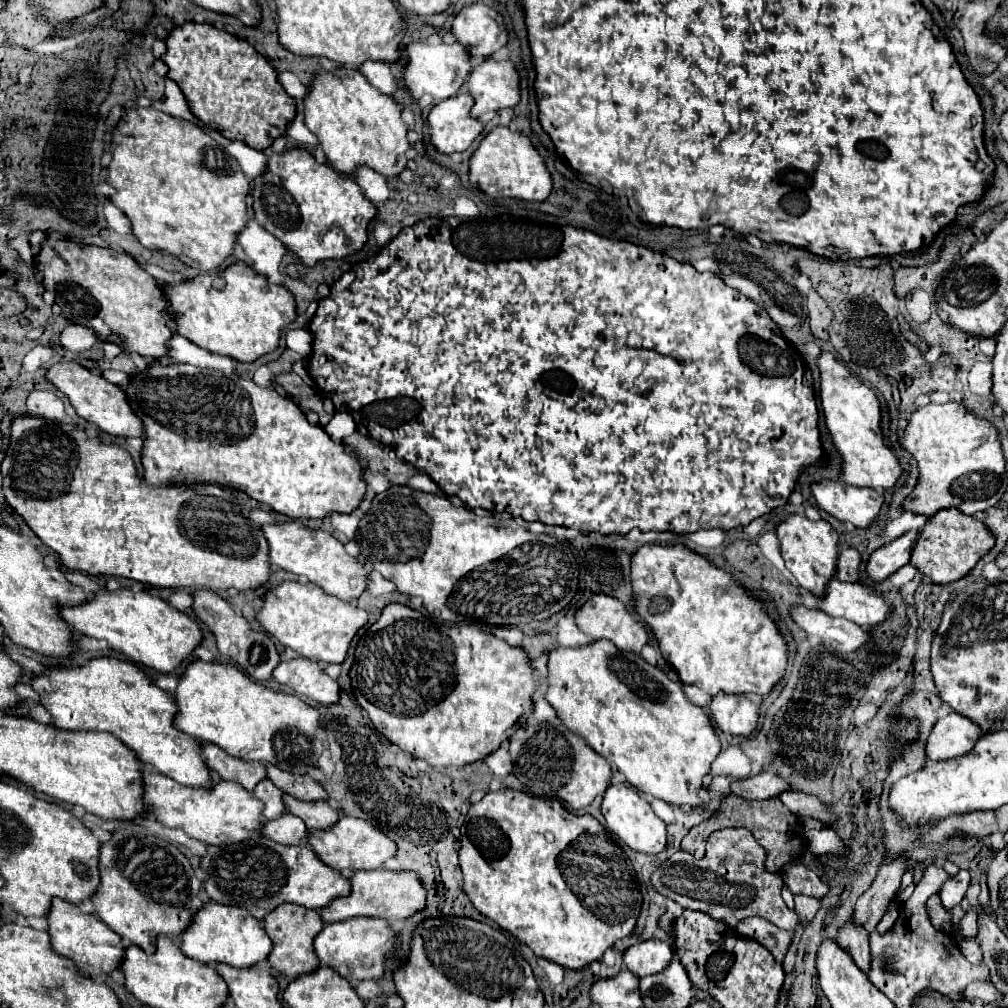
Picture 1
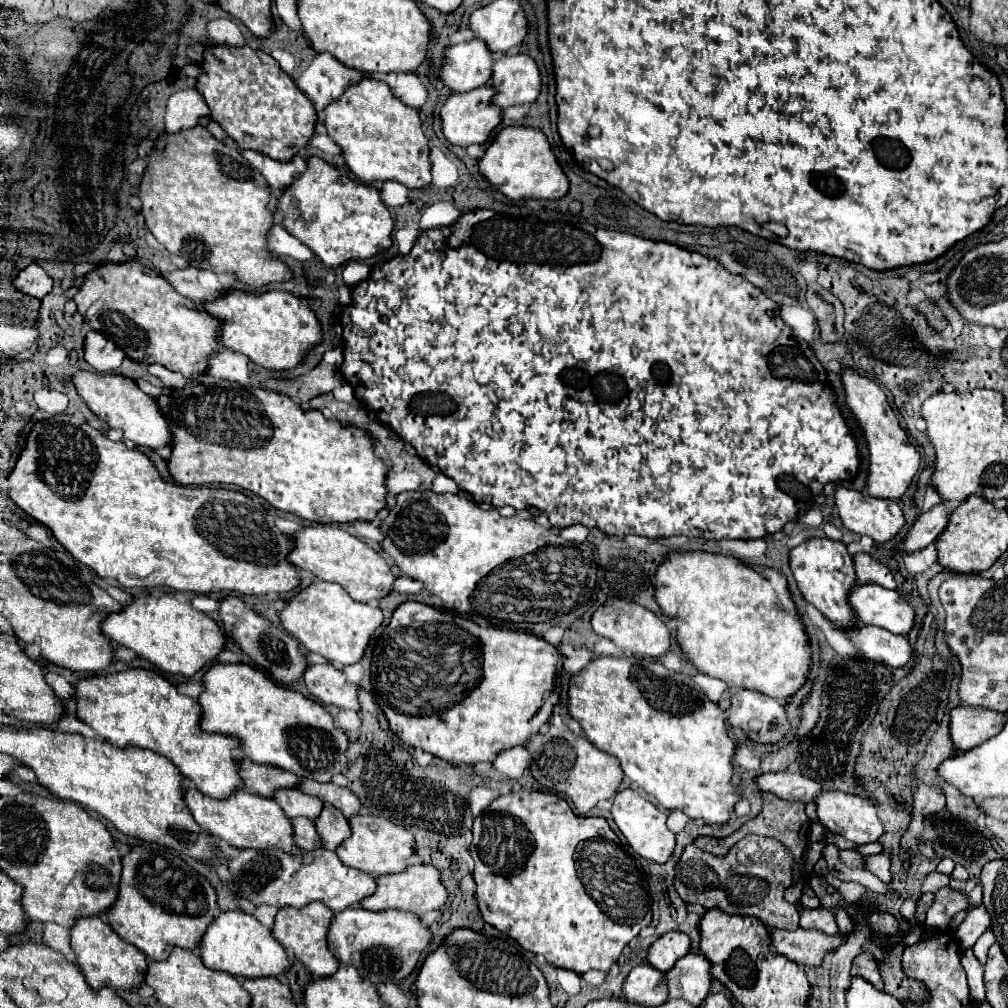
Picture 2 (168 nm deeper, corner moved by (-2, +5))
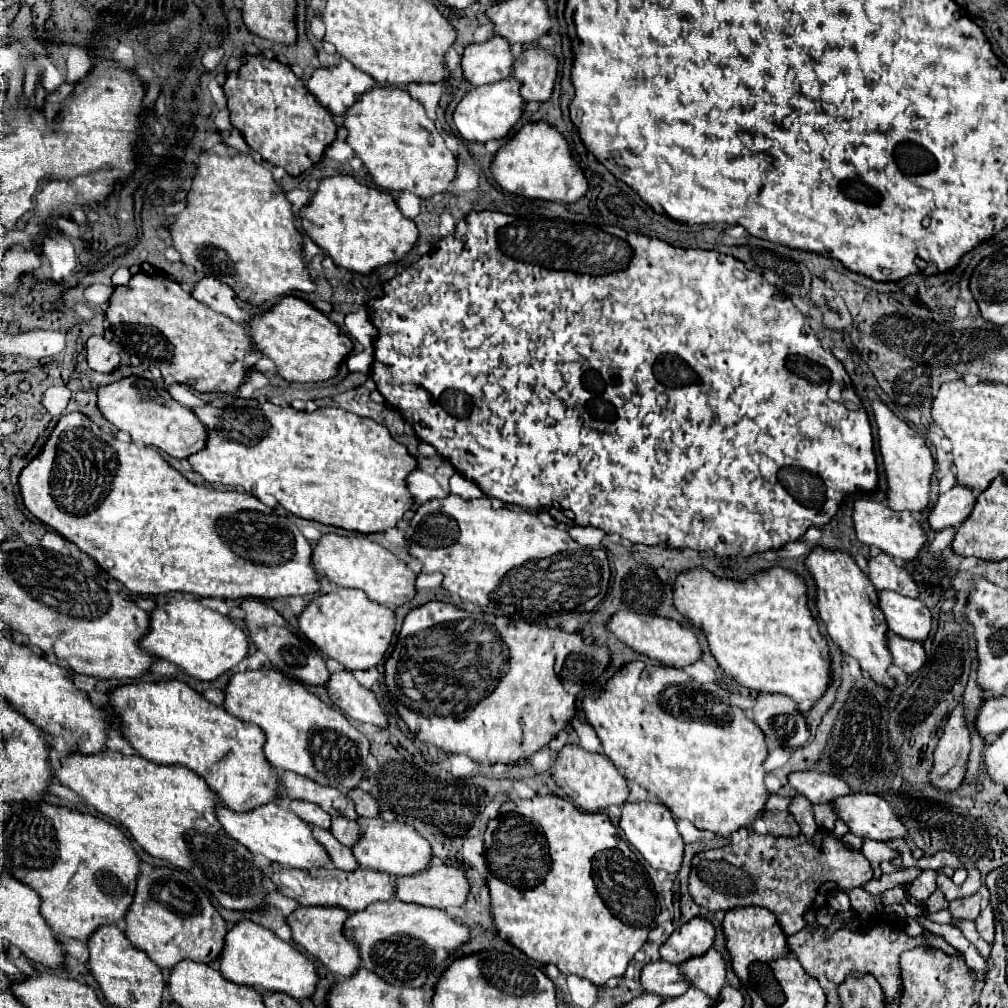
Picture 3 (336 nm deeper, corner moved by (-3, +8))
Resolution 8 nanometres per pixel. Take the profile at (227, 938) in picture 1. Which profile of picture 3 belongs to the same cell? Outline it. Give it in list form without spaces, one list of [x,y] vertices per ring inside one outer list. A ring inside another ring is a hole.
[[[239,921],[227,933],[225,949],[219,957],[219,969],[223,977],[231,983],[257,987],[269,993],[287,993],[295,1001],[309,999],[319,983],[319,973],[313,961],[299,953],[291,943],[281,941],[275,933],[251,921]]]

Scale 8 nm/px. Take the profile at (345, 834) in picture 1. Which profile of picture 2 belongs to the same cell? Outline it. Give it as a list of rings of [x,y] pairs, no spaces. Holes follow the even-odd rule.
[[[354,814],[348,822],[352,834],[336,848],[336,854],[342,860],[342,864],[372,874],[374,878],[406,870],[406,860],[414,854],[414,836],[406,828],[372,814]]]

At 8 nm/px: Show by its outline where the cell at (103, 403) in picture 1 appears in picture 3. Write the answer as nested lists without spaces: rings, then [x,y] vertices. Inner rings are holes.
[[[125,377],[97,391],[99,411],[113,423],[117,429],[127,431],[135,445],[149,445],[165,451],[175,459],[187,459],[193,453],[205,449],[207,443],[207,427],[195,417],[195,413],[183,405],[179,405],[167,389],[141,379],[141,377]]]

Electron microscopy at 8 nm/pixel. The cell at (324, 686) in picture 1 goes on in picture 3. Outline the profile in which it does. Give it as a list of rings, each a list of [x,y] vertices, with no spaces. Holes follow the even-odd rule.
[[[351,671],[333,673],[327,683],[327,691],[333,705],[337,705],[347,717],[359,723],[371,723],[381,729],[389,727],[387,715],[383,713],[383,707],[377,701],[375,693],[365,689]]]

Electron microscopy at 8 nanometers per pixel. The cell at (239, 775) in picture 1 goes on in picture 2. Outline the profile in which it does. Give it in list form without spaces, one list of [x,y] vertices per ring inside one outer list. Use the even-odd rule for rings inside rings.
[[[240,760],[238,764],[238,776],[242,780],[242,786],[254,794],[260,796],[272,796],[274,790],[278,788],[296,788],[298,786],[298,776],[270,766],[270,764],[256,764],[250,760]]]

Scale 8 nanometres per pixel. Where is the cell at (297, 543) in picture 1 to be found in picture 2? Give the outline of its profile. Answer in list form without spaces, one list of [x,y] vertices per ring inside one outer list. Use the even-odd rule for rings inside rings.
[[[310,524],[298,530],[294,534],[294,548],[288,558],[290,564],[312,572],[316,578],[340,584],[358,602],[380,600],[392,590],[394,574],[384,558],[356,536],[328,524]]]

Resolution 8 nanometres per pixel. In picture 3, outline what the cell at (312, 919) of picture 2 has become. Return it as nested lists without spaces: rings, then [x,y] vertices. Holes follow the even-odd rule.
[[[297,907],[297,911],[293,911],[287,917],[293,941],[299,947],[303,947],[309,955],[319,959],[335,977],[345,977],[345,979],[351,977],[351,973],[355,973],[355,969],[361,967],[357,945],[343,935],[343,923],[347,917],[349,913],[339,907]]]

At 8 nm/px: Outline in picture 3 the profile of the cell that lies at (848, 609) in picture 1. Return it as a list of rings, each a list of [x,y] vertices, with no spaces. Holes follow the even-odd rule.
[[[881,591],[879,605],[889,623],[889,631],[913,639],[925,641],[931,633],[931,611],[921,599],[907,599],[895,591]]]

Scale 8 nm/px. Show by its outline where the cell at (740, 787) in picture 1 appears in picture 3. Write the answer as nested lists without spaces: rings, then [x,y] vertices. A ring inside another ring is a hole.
[[[817,771],[791,773],[789,783],[797,793],[805,795],[811,803],[831,803],[837,797],[851,795],[851,789],[845,781]]]

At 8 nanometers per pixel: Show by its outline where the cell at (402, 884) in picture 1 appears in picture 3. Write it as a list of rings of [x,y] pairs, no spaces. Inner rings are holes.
[[[431,865],[427,871],[395,879],[395,897],[405,903],[417,903],[437,909],[463,905],[469,895],[465,871],[453,865]]]

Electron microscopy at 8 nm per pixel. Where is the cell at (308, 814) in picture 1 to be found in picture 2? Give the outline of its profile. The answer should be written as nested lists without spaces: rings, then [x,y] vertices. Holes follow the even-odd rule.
[[[332,804],[322,806],[320,816],[314,818],[314,826],[318,828],[318,834],[322,838],[322,848],[326,850],[336,850],[338,844],[342,844],[342,840],[350,836],[346,816],[342,816],[342,812],[338,812],[338,808],[334,808]]]

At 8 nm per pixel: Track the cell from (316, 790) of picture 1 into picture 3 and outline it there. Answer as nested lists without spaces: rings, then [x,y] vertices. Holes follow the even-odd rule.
[[[351,789],[349,797],[353,799],[359,817],[365,817],[365,819],[379,817],[379,801],[375,797],[371,797],[369,793],[365,793],[361,789]]]

